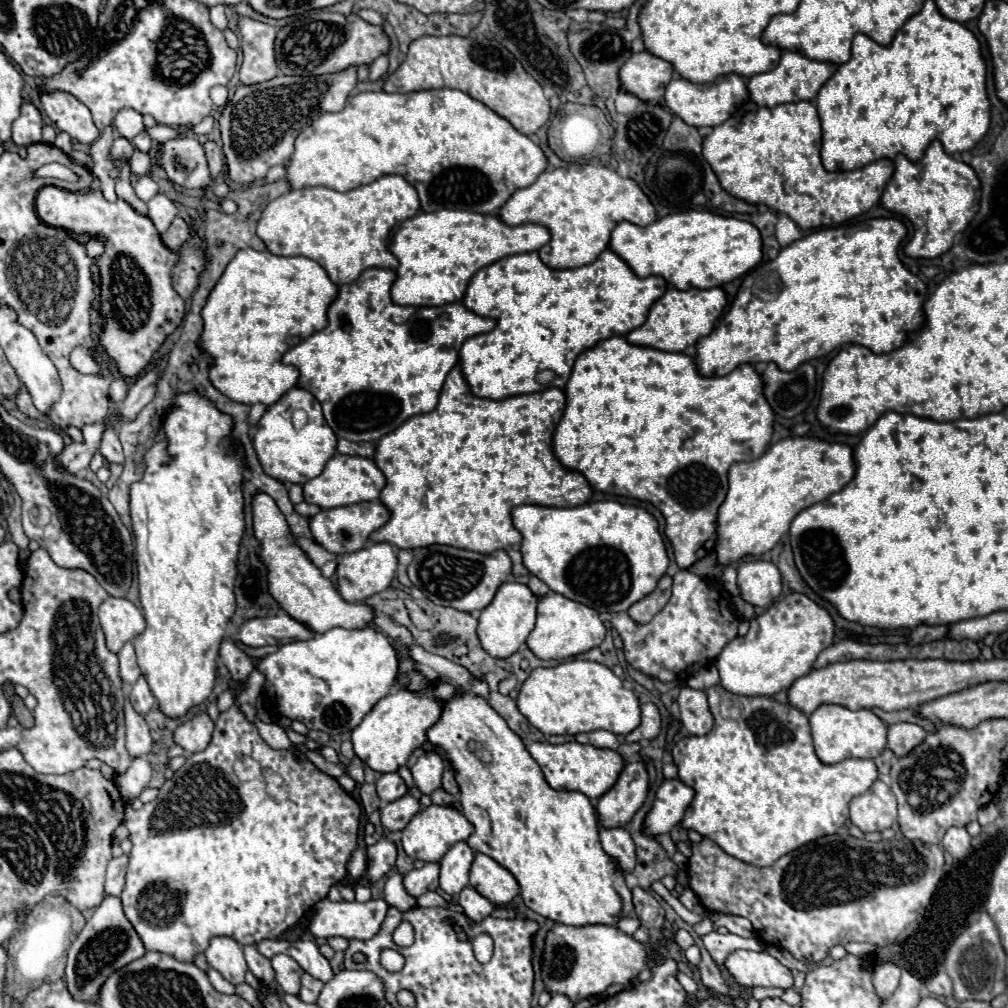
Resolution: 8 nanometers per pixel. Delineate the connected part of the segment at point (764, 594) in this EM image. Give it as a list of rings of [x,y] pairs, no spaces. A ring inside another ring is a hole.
[[[748,561],[738,567],[738,589],[744,601],[754,607],[768,607],[782,591],[782,577],[770,561]]]

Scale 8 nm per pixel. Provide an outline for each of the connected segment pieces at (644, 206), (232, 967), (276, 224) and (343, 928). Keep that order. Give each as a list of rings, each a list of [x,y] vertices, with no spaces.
[[[572,163],[566,167],[548,166],[544,173],[526,189],[518,189],[500,209],[498,217],[506,225],[540,223],[550,229],[550,243],[542,247],[540,259],[550,269],[570,269],[596,261],[608,249],[612,229],[620,221],[650,225],[658,219],[652,201],[630,177],[620,177],[610,167]]]
[[[212,937],[204,955],[208,965],[214,967],[232,985],[244,981],[244,973],[248,969],[246,959],[242,947],[232,937]]]
[[[384,175],[370,185],[338,193],[328,187],[288,191],[270,201],[258,221],[258,237],[274,255],[304,255],[320,263],[336,285],[356,281],[364,269],[398,269],[398,259],[388,249],[388,235],[396,223],[420,211],[416,189],[400,175]]]
[[[322,899],[314,907],[312,919],[308,923],[308,931],[314,937],[324,937],[324,939],[334,935],[346,937],[346,939],[370,939],[380,931],[380,923],[386,917],[386,909],[388,909],[388,903],[384,899],[372,899],[368,903],[358,903],[358,901],[334,903],[330,899]]]

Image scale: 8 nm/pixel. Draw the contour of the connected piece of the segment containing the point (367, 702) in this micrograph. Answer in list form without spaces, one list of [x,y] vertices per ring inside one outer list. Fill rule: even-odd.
[[[374,625],[362,629],[334,627],[308,641],[280,645],[276,653],[258,663],[258,669],[266,675],[264,693],[276,703],[280,715],[300,719],[308,729],[342,735],[356,729],[372,705],[392,691],[398,675],[398,653],[390,637]]]

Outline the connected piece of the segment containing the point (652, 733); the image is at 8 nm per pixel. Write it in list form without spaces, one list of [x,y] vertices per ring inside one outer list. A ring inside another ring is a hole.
[[[654,703],[642,705],[642,723],[638,729],[634,729],[630,735],[626,735],[628,743],[636,743],[642,739],[656,739],[662,729],[662,717]]]

